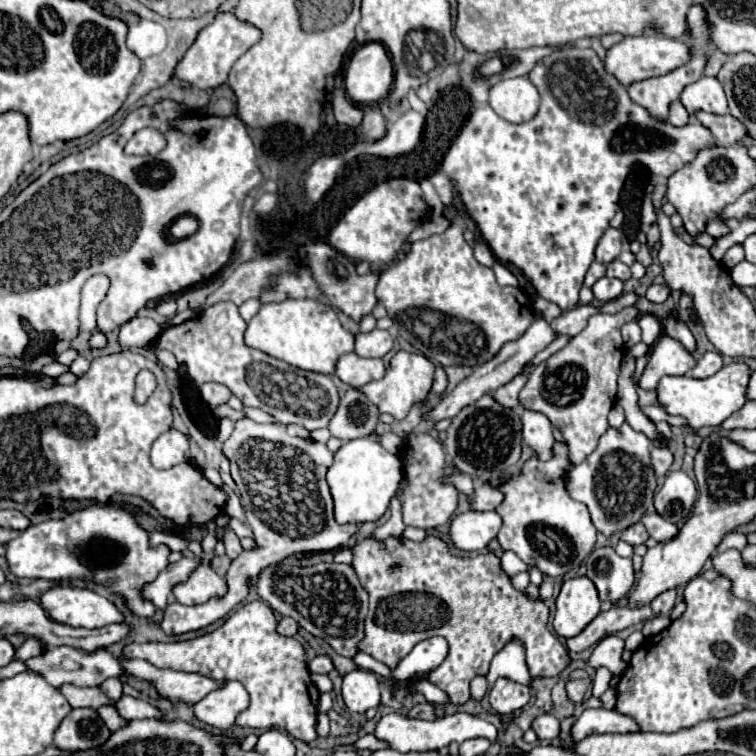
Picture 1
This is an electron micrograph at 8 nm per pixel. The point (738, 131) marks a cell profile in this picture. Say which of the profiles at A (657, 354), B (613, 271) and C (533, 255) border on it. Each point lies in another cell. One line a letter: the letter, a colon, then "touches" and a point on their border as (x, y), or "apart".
A: apart
B: apart
C: touches (707, 128)

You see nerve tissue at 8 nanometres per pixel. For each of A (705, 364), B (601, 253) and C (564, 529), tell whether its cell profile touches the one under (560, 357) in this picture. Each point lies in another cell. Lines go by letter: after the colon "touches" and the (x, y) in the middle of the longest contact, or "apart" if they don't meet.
A: apart
B: apart
C: touches (567, 452)

